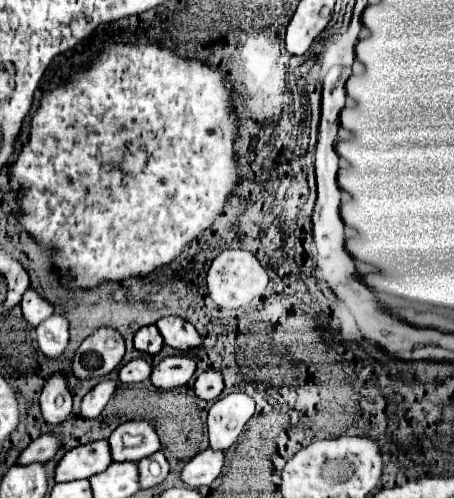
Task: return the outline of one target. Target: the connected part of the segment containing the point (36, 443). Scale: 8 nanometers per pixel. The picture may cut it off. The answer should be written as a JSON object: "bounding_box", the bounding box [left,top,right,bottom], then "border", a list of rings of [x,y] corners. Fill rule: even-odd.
{"bounding_box":[17,434,59,464],"border":[[[43,434],[37,440],[33,440],[17,458],[17,464],[31,464],[31,462],[39,462],[45,464],[47,460],[51,460],[57,452],[59,446],[59,436],[57,434]]]}

